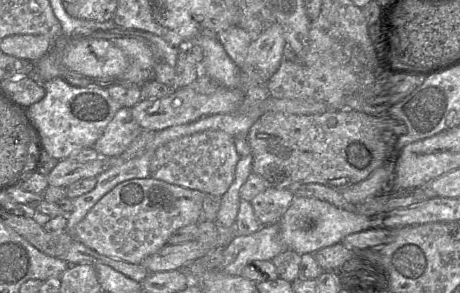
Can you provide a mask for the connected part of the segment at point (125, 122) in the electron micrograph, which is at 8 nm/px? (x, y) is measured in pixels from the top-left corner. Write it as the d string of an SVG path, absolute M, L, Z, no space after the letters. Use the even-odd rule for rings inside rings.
M131 108L119 109L93 148L100 157L121 155L142 131L134 120Z

